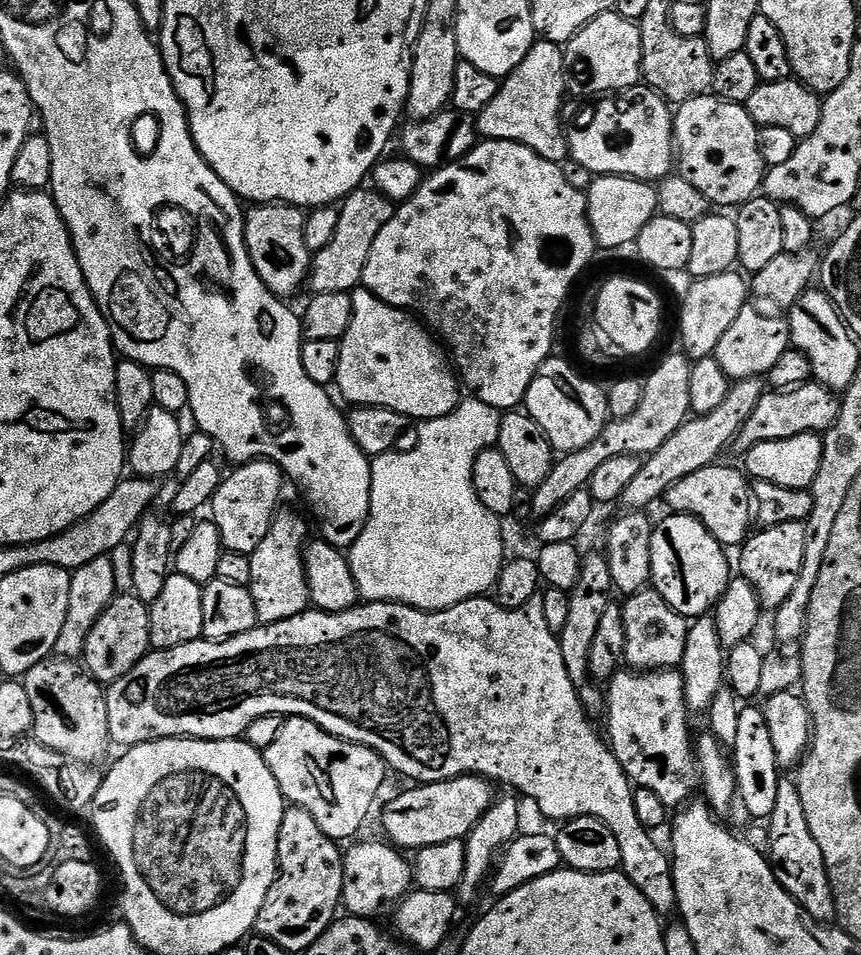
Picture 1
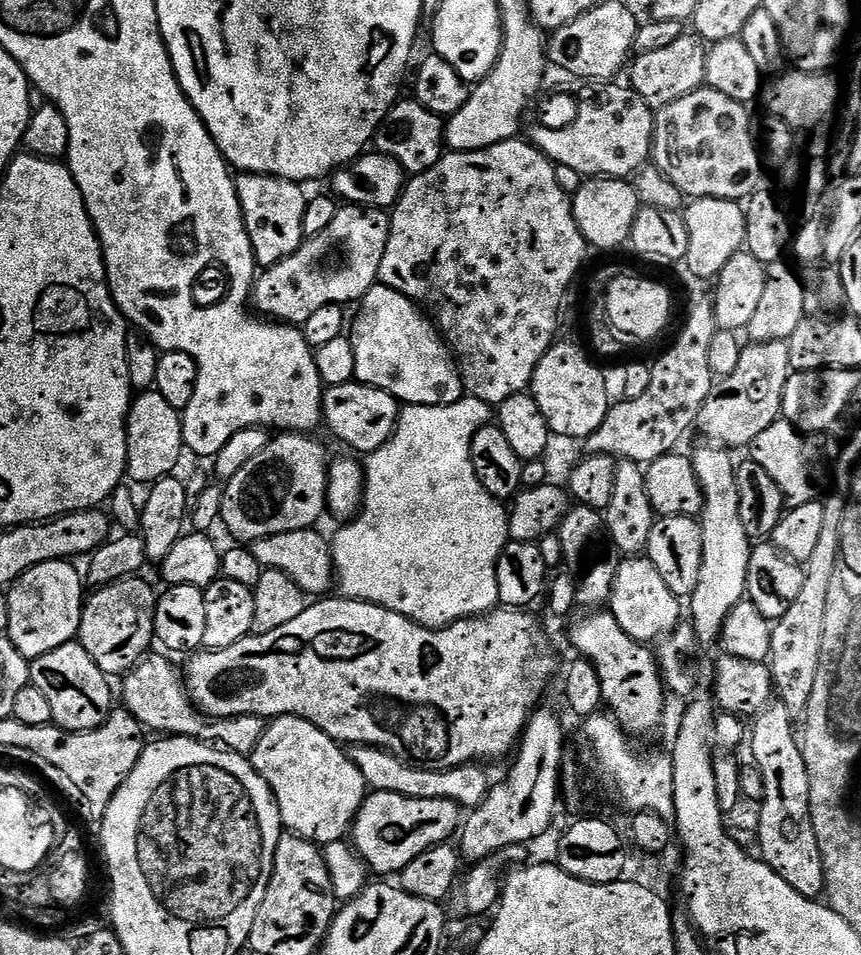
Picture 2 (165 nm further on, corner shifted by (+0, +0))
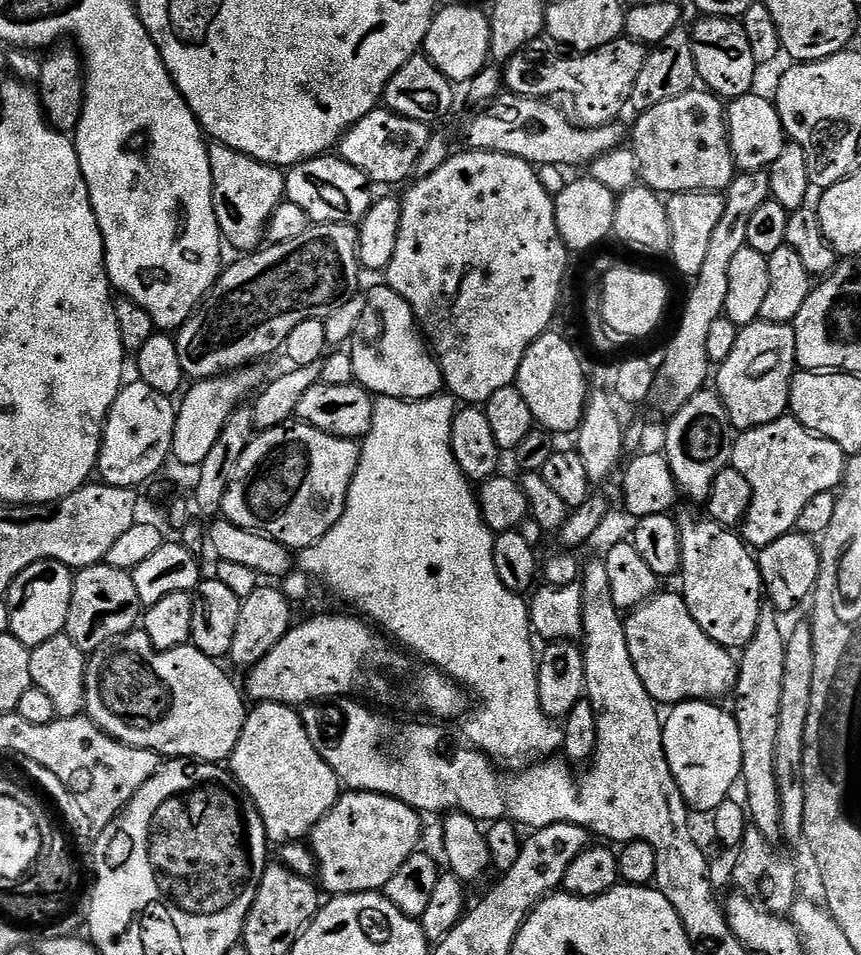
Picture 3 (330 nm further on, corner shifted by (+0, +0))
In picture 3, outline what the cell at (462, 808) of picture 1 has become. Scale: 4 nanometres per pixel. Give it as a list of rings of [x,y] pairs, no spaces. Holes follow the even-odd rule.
[[[345,791],[310,833],[310,851],[316,858],[318,880],[323,891],[338,896],[350,896],[357,892],[383,890],[390,878],[398,874],[398,866],[402,866],[402,862],[406,862],[406,858],[410,858],[421,847],[420,819],[420,812],[394,797],[380,793]]]

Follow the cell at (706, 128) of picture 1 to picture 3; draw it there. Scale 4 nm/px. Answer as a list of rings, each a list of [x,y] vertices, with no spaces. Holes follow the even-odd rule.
[[[693,90],[639,113],[635,119],[632,132],[630,128],[630,147],[638,158],[640,180],[653,192],[723,193],[736,179],[738,169],[732,158],[721,97],[707,90]]]

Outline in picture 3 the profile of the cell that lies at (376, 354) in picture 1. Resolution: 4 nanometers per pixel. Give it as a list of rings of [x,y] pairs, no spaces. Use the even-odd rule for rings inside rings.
[[[380,282],[377,288],[372,288],[369,292],[366,292],[364,309],[360,319],[355,321],[352,334],[350,351],[354,362],[355,383],[368,389],[373,397],[428,400],[431,396],[441,395],[444,388],[444,375],[440,373],[440,366],[425,341],[420,325],[416,323],[416,315],[412,312],[410,302],[406,302],[406,298],[402,298],[402,294],[398,294],[392,288],[389,288],[387,283]]]

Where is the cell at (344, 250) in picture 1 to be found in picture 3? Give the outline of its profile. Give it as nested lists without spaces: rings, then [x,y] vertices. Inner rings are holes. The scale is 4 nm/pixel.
[[[312,224],[294,242],[282,242],[239,257],[237,264],[223,269],[217,284],[204,298],[196,313],[175,337],[178,358],[182,358],[185,377],[193,381],[213,380],[229,372],[255,365],[263,356],[279,353],[294,326],[307,320],[324,320],[347,300],[357,295],[360,284],[358,232],[350,224]]]

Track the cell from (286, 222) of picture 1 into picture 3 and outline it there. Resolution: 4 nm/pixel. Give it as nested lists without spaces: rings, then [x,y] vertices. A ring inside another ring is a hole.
[[[209,143],[210,174],[212,175],[212,205],[218,218],[220,234],[225,245],[237,248],[237,253],[251,254],[265,243],[268,224],[276,208],[285,203],[284,177],[285,173],[274,164],[263,164],[238,150],[225,144]]]

